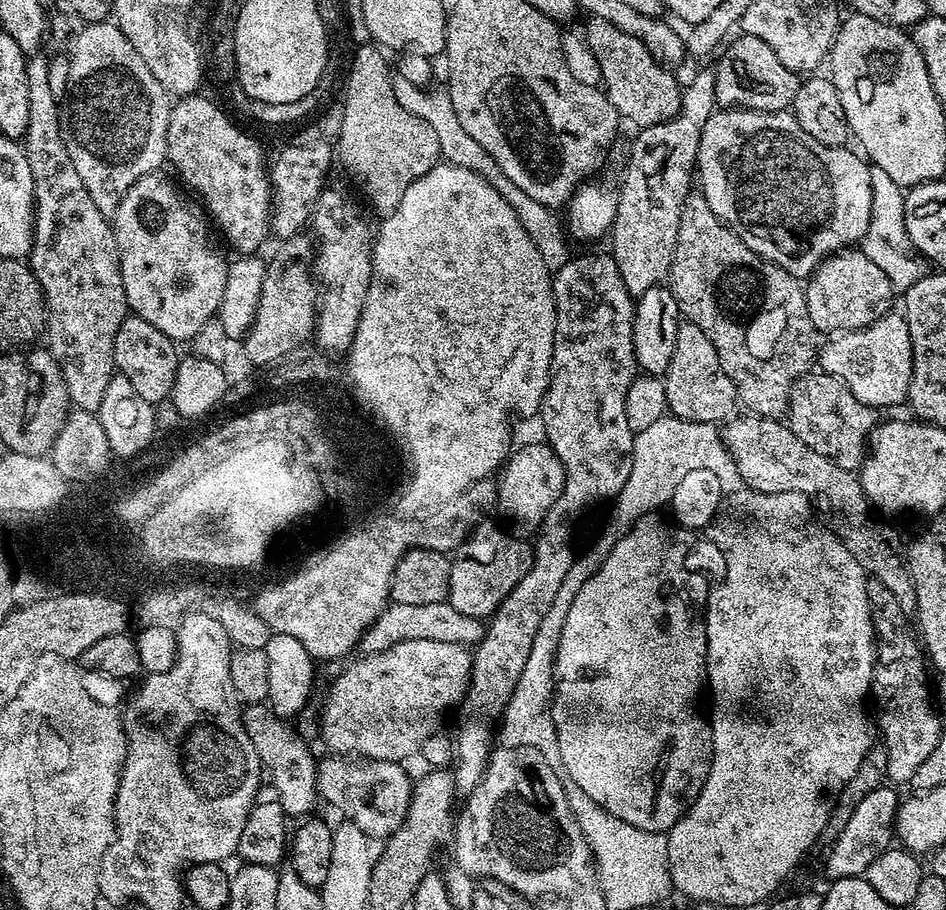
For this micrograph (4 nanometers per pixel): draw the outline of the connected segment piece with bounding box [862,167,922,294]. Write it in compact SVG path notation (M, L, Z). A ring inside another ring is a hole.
M873 167L871 174L872 221L868 227L868 233L863 238L862 250L868 255L870 262L874 262L874 266L878 266L878 270L882 270L882 274L886 274L886 278L890 278L893 289L897 293L903 294L922 277L921 261L917 259L910 247L908 224L904 220L906 192L898 182L894 182L894 178L890 178L890 174L886 174L886 170Z

